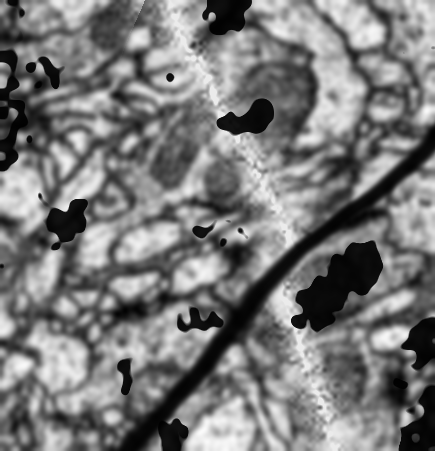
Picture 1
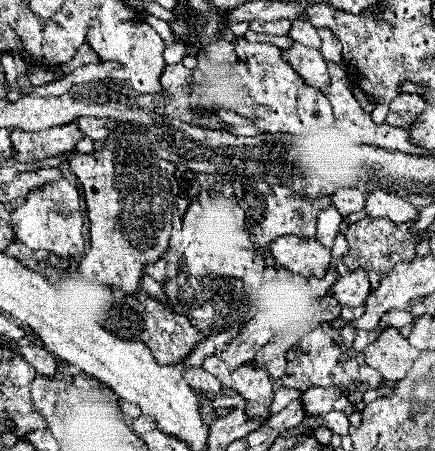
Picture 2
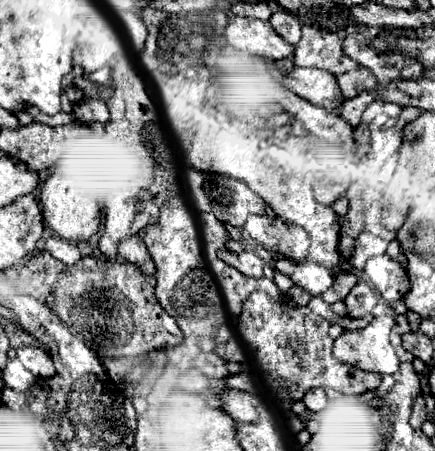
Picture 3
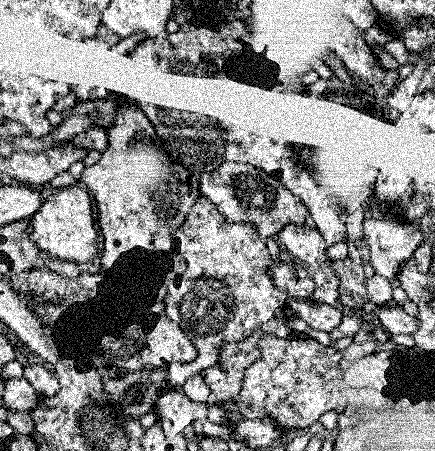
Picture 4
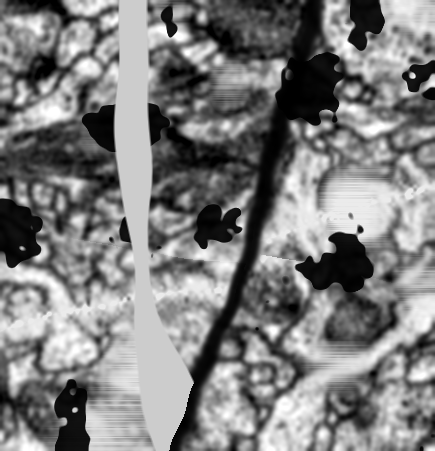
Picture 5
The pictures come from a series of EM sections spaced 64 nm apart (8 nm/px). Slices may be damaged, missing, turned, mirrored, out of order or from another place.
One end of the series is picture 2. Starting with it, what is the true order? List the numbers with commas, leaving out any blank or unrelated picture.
2, 5, 4, 3, 1

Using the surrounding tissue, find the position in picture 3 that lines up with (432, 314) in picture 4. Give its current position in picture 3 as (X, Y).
(428, 271)

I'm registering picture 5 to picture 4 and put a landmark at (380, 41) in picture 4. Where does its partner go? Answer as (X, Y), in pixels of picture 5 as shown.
(45, 81)

